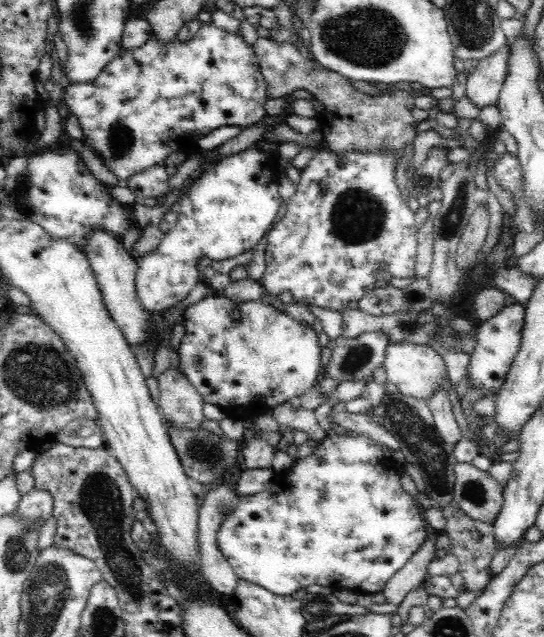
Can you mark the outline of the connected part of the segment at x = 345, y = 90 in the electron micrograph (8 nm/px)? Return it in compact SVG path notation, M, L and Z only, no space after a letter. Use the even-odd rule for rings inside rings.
M259 37L256 42L254 43L254 53L256 54L258 64L260 66L260 71L263 73L265 82L267 83L267 88L265 92L267 93L267 98L274 99L274 98L281 98L281 97L287 97L288 95L291 95L296 90L306 90L313 96L315 99L317 99L321 104L323 104L324 109L321 114L321 116L317 117L318 120L318 131L319 135L322 135L322 141L324 148L329 149L331 153L335 153L337 157L340 158L344 157L348 152L365 152L369 151L371 153L382 153L385 151L387 155L390 155L391 151L395 151L395 169L396 165L401 162L401 158L404 157L406 147L409 144L414 143L414 139L417 136L417 129L416 124L418 123L414 118L413 115L411 115L411 111L413 108L415 108L415 97L409 95L407 91L396 91L395 93L391 93L390 95L383 95L383 96L376 96L371 97L370 95L367 95L353 87L351 83L347 80L346 77L341 76L337 72L333 72L332 70L327 70L325 67L319 65L319 64L313 64L310 59L304 58L301 53L299 53L299 49L297 49L294 45L287 42L273 42L270 38L261 38Z

